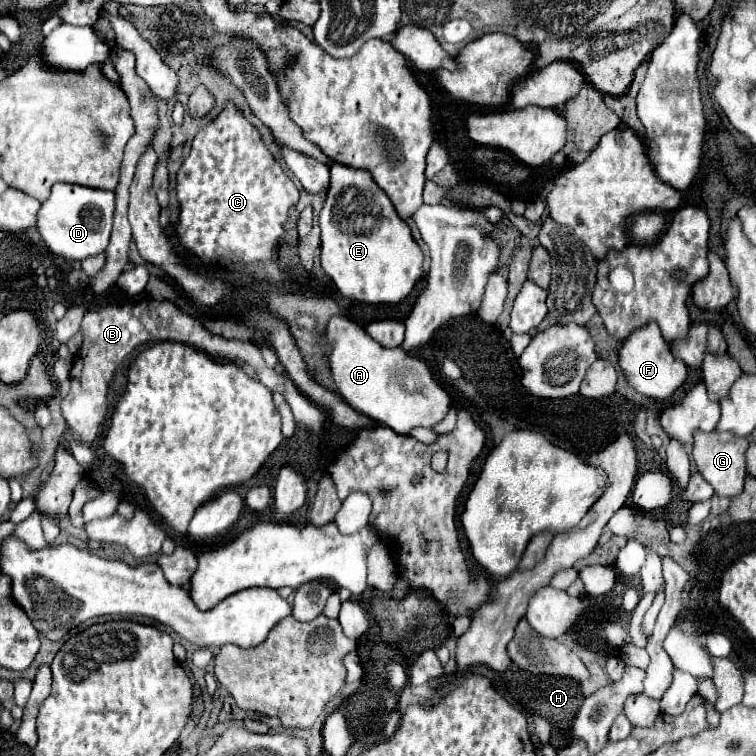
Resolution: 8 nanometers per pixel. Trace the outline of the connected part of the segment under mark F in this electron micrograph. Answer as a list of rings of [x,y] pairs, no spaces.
[[[647,323],[647,325],[635,329],[625,341],[621,341],[619,365],[623,369],[627,383],[635,391],[639,391],[651,399],[657,399],[657,401],[669,399],[687,379],[687,367],[683,365],[683,361],[673,357],[669,343],[661,335],[661,329],[653,323]]]

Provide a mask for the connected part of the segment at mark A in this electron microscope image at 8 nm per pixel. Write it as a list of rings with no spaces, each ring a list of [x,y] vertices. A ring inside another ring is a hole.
[[[333,317],[325,329],[333,351],[327,357],[329,371],[343,399],[373,421],[391,427],[399,435],[409,435],[415,427],[435,427],[451,409],[451,397],[433,379],[425,361],[411,357],[401,347],[389,349],[369,337],[363,327],[345,319]]]

